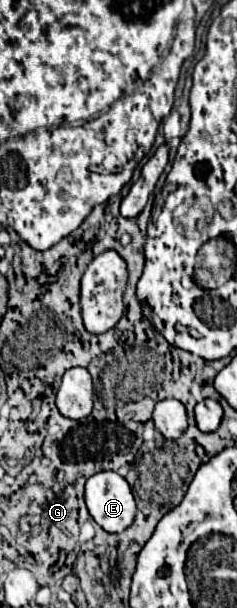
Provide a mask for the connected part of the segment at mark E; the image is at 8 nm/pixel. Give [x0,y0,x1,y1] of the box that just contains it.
[85,472,135,534]

